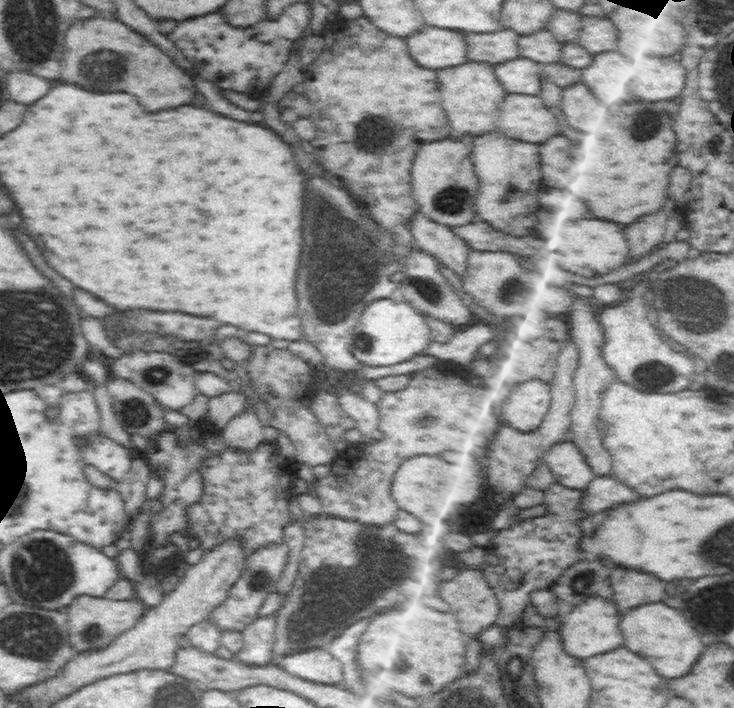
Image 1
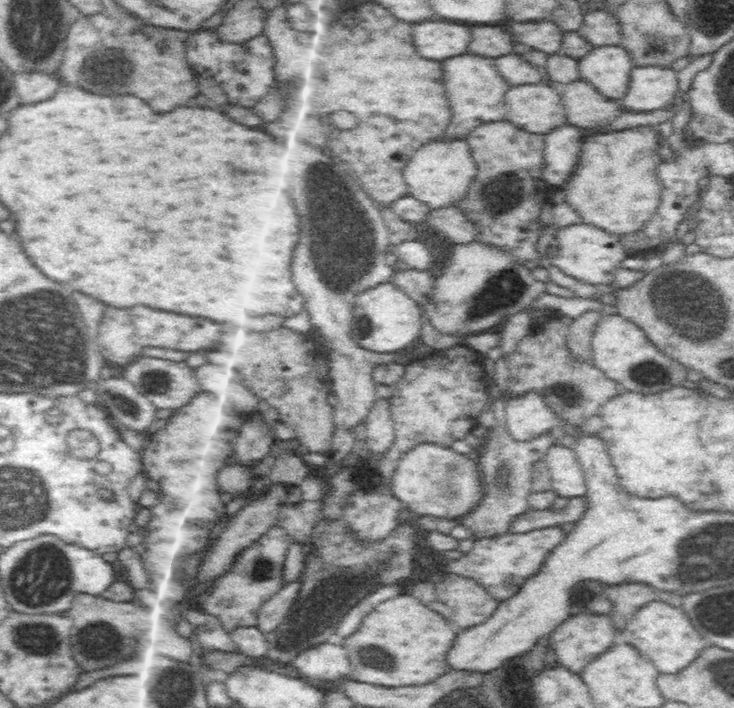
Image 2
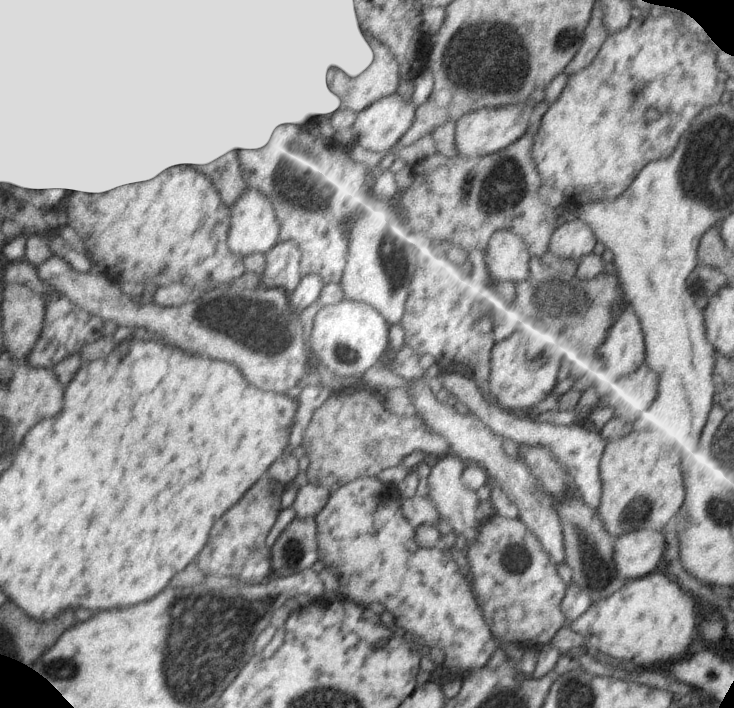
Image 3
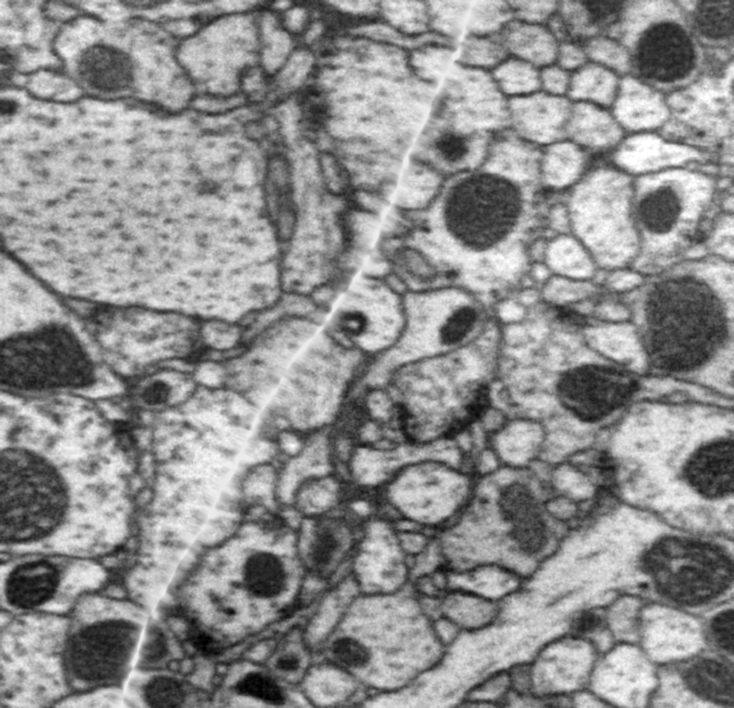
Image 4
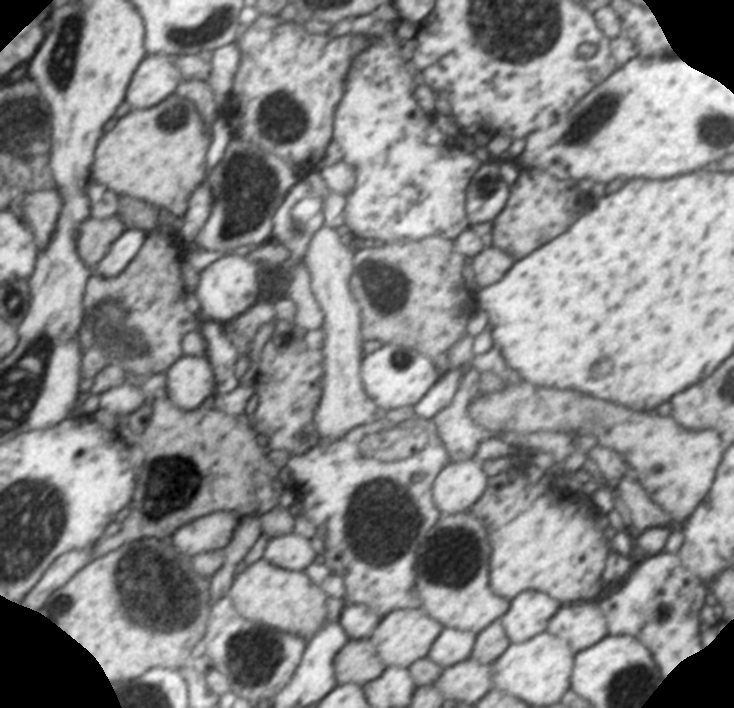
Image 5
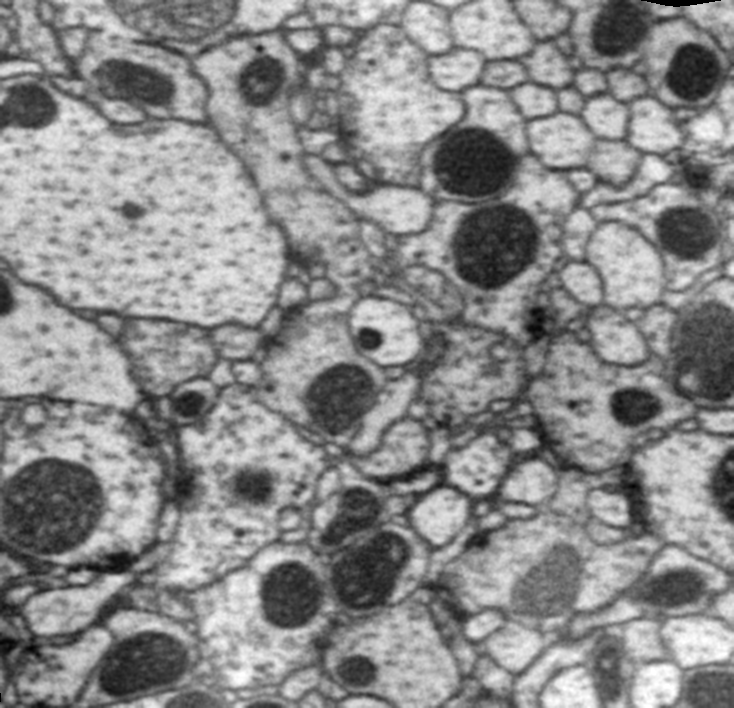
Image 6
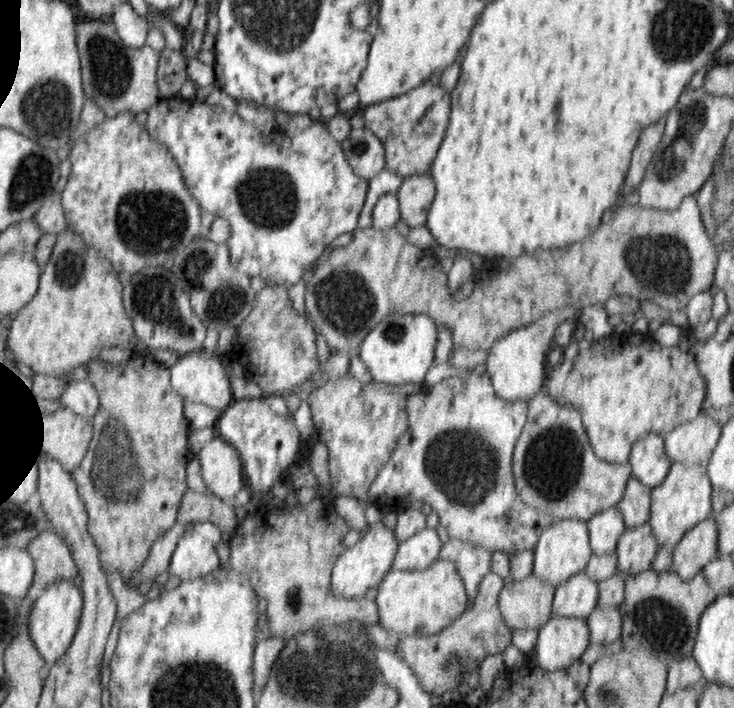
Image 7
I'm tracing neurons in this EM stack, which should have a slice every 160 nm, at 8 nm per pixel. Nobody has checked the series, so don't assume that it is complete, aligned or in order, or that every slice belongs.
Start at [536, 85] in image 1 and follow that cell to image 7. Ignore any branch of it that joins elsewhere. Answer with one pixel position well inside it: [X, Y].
[603, 529]

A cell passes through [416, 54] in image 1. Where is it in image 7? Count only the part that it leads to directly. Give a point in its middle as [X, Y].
[647, 462]

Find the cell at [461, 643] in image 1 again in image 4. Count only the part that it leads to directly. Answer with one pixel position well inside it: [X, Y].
[383, 639]

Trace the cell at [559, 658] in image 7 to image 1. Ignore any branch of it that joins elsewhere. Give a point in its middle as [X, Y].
[657, 79]

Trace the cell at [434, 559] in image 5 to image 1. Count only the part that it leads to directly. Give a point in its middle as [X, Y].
[471, 96]

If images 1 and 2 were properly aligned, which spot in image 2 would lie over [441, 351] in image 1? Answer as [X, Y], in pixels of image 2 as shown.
[445, 338]

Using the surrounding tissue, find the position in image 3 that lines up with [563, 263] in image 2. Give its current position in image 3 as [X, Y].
[384, 140]

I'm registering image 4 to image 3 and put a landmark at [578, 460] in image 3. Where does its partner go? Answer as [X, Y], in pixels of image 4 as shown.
[379, 580]

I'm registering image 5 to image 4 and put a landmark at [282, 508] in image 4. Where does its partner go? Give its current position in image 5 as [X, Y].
[317, 180]

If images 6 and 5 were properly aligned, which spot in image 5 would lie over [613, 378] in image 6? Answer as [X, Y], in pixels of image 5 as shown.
[199, 498]

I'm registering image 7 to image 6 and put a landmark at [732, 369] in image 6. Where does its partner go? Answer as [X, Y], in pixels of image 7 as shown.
[315, 690]

